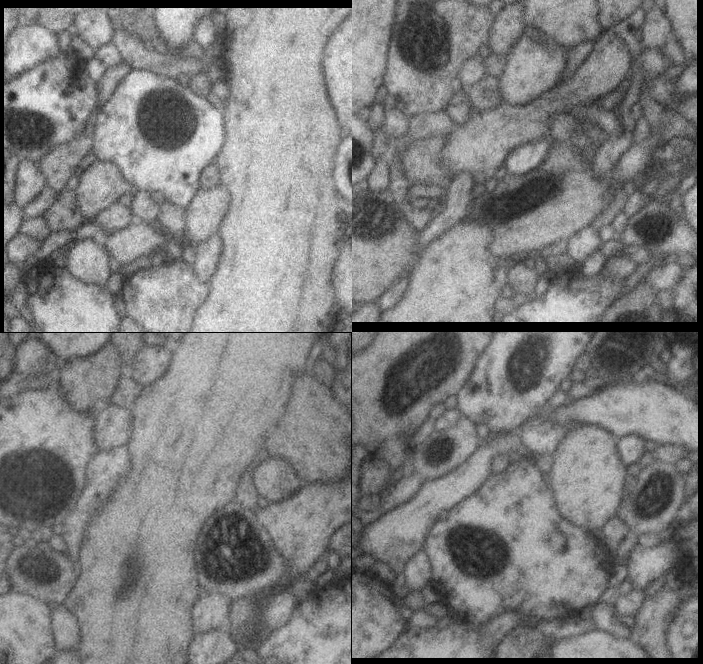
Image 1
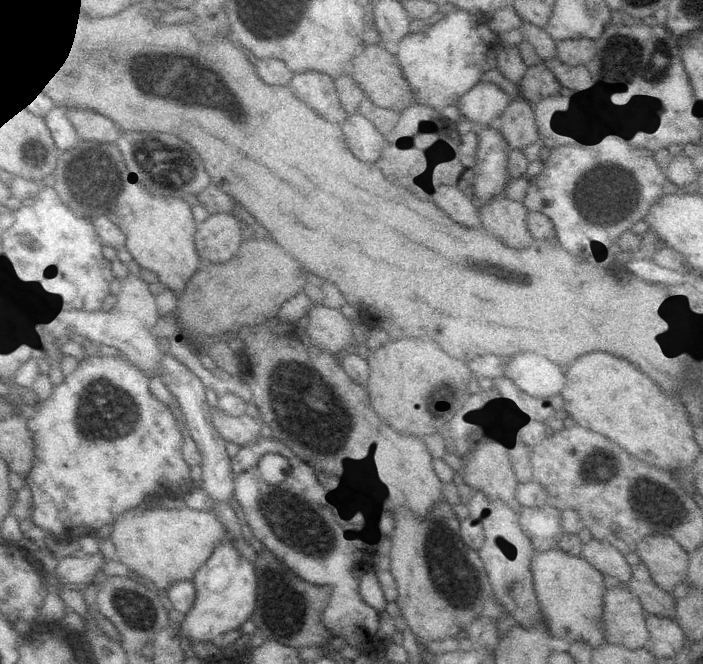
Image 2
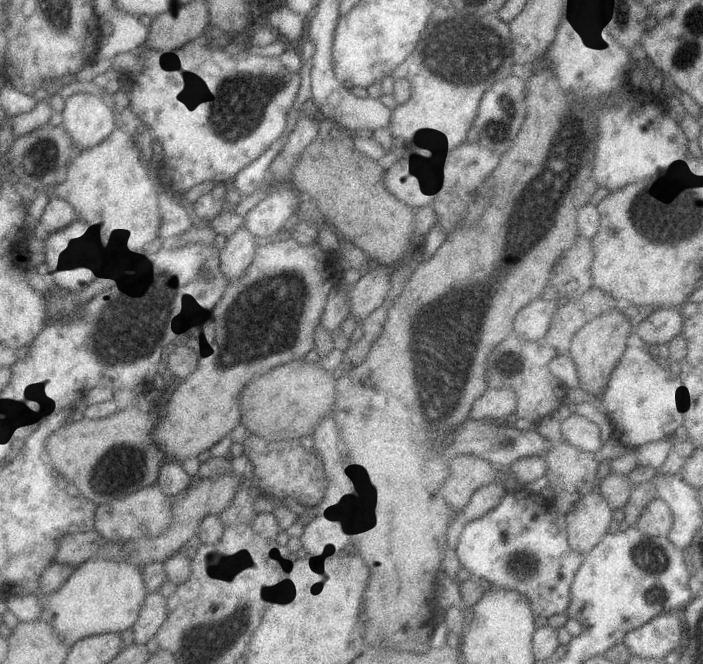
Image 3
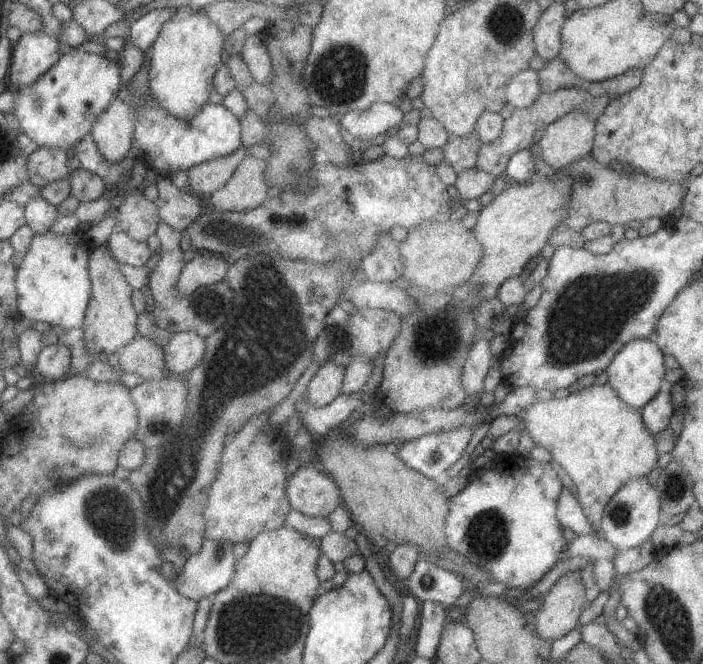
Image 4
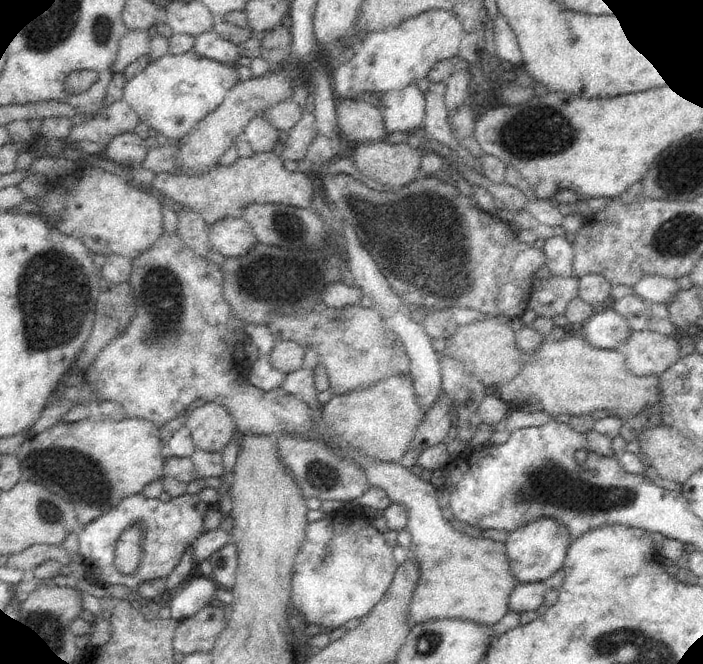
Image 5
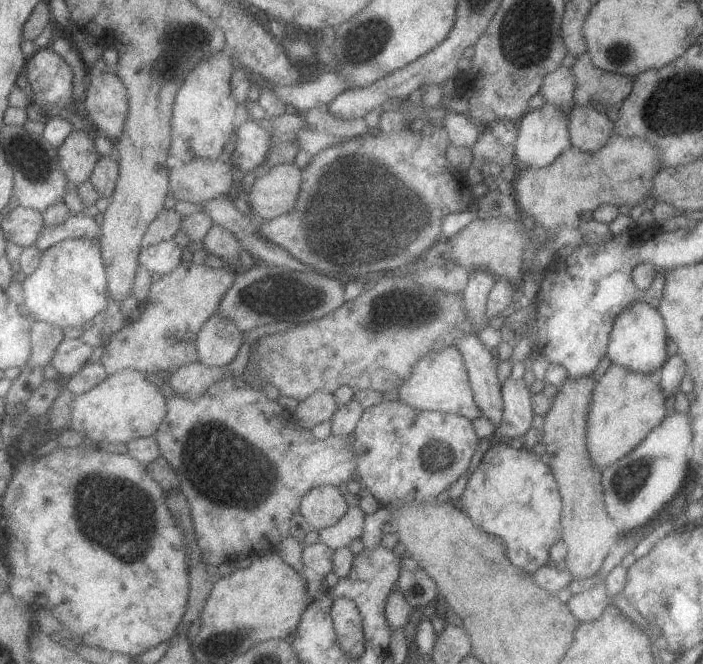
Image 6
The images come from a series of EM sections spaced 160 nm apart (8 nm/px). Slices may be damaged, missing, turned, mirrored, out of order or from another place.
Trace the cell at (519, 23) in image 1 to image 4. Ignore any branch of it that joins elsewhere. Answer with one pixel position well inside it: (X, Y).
(546, 33)

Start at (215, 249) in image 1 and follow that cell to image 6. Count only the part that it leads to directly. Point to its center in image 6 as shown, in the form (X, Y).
(165, 338)

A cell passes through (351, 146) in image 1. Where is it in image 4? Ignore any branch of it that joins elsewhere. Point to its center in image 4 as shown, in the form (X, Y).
(383, 117)

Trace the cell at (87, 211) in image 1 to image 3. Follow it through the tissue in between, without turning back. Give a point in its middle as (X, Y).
(585, 522)

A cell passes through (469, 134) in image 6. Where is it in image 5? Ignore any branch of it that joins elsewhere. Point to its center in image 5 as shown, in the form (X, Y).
(558, 251)

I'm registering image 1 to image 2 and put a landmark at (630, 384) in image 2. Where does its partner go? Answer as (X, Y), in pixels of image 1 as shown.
(348, 57)

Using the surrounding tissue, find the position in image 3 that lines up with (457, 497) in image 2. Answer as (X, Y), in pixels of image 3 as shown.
(203, 459)

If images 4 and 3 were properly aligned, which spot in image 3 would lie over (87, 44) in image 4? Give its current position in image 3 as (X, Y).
(596, 637)

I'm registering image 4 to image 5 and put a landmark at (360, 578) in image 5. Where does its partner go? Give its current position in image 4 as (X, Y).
(531, 501)

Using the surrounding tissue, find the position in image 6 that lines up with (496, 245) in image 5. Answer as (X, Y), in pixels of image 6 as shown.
(393, 169)

